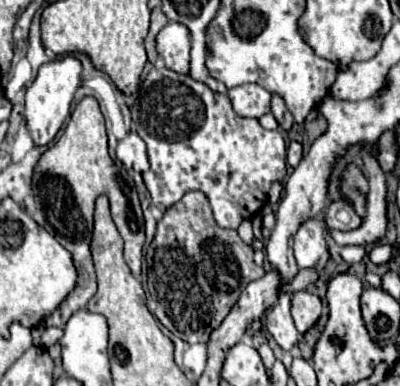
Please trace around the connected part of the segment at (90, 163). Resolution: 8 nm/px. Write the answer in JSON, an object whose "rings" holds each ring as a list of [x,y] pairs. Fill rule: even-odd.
{"rings":[[[84,97],[72,111],[70,123],[64,129],[64,135],[56,141],[52,149],[48,149],[36,167],[32,181],[34,195],[38,197],[38,213],[34,219],[50,231],[56,241],[72,253],[74,267],[78,271],[78,281],[74,291],[62,301],[62,305],[47,316],[45,327],[64,327],[70,315],[84,307],[86,301],[96,293],[96,273],[90,257],[90,237],[92,237],[92,211],[98,195],[106,195],[110,199],[112,219],[116,219],[116,227],[124,239],[126,263],[134,277],[140,277],[142,269],[142,245],[144,245],[144,217],[139,195],[135,186],[125,191],[116,179],[116,165],[108,155],[108,137],[104,127],[104,117],[100,113],[98,101],[94,97]]]}

